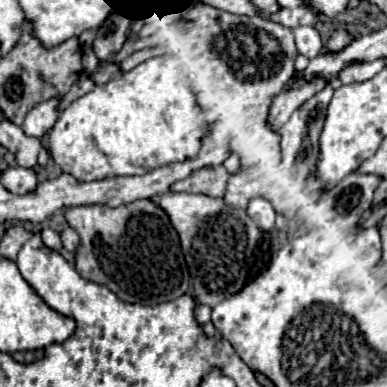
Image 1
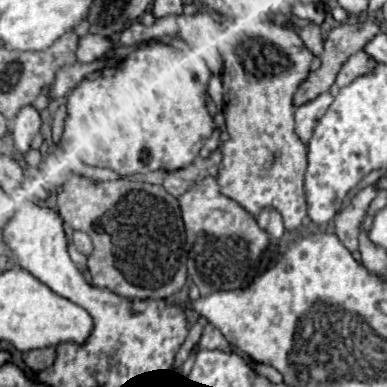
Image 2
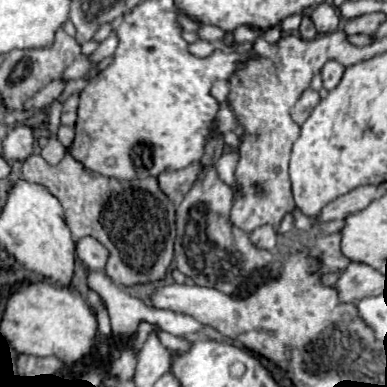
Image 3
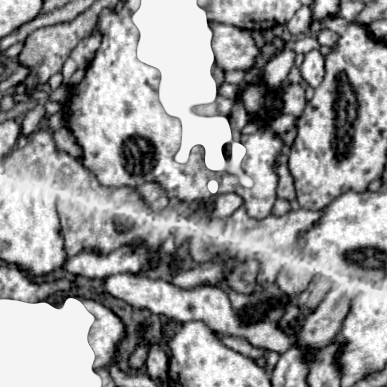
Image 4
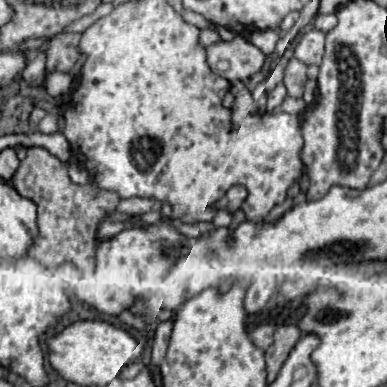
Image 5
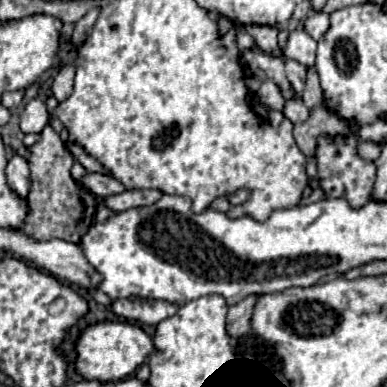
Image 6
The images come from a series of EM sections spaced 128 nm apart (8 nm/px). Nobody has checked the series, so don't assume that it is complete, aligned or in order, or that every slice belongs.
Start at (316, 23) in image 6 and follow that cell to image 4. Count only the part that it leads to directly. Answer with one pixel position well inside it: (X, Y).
(326, 38)

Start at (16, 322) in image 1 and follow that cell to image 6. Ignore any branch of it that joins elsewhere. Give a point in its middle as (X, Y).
(105, 352)

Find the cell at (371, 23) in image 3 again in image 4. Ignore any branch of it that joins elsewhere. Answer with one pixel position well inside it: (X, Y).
(385, 7)

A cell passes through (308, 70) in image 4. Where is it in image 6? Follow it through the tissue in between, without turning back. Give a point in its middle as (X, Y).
(300, 48)

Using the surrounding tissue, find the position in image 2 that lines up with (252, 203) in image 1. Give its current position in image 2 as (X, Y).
(257, 197)

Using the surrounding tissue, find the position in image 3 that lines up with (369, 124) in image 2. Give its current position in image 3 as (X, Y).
(360, 132)

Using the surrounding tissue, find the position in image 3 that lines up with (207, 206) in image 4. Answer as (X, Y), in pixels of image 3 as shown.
(213, 205)

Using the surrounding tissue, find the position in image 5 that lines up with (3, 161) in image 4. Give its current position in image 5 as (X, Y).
(8, 171)

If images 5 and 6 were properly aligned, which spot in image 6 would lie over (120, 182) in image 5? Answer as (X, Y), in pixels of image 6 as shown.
(129, 174)

